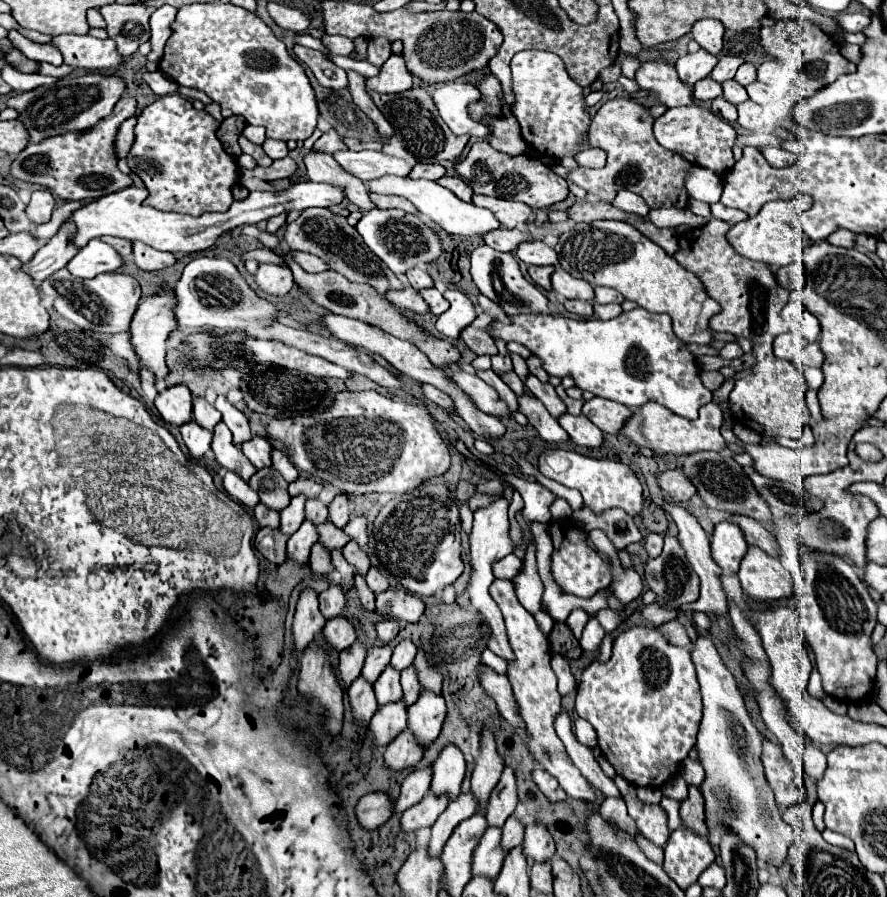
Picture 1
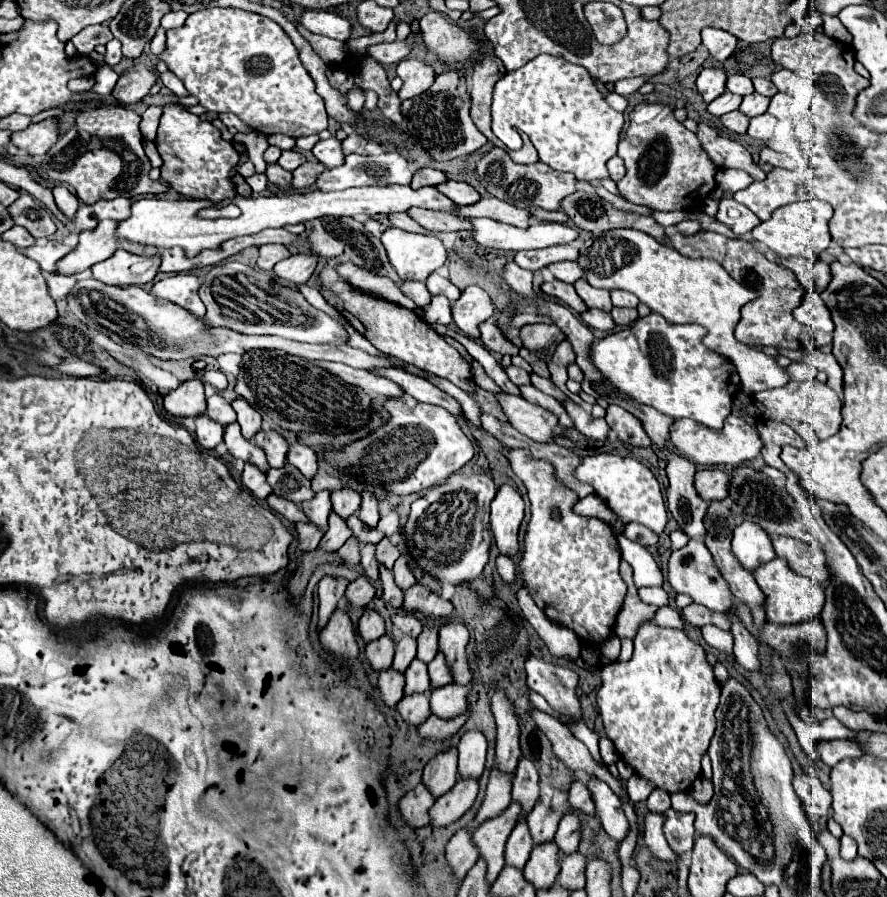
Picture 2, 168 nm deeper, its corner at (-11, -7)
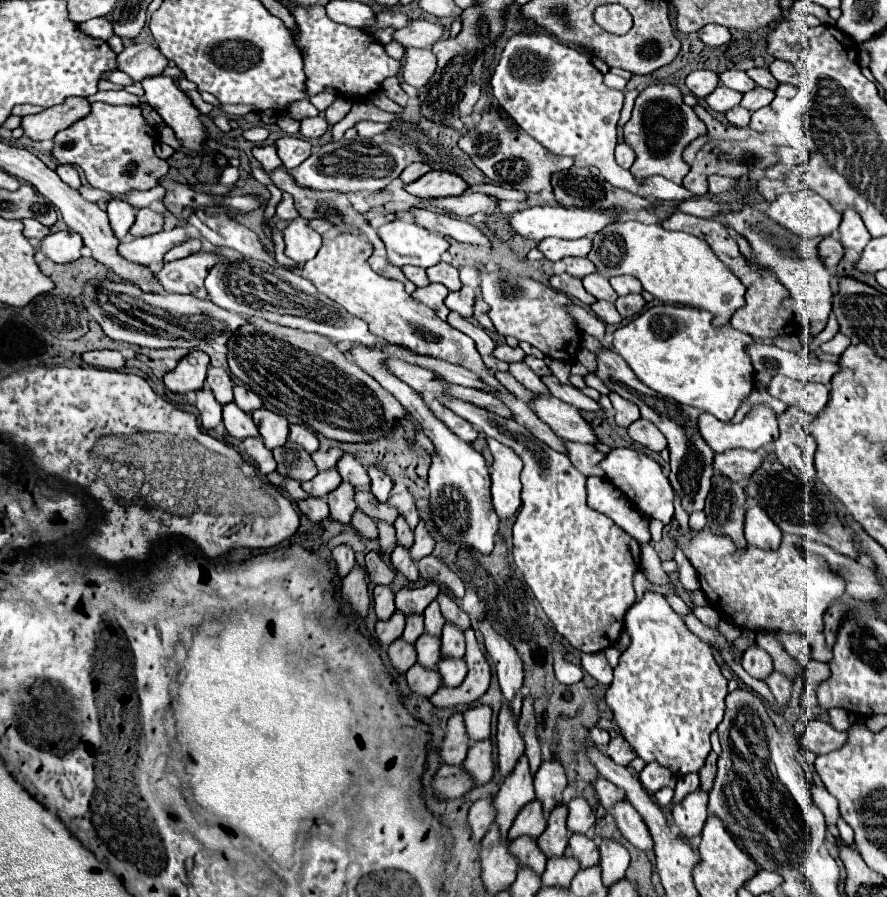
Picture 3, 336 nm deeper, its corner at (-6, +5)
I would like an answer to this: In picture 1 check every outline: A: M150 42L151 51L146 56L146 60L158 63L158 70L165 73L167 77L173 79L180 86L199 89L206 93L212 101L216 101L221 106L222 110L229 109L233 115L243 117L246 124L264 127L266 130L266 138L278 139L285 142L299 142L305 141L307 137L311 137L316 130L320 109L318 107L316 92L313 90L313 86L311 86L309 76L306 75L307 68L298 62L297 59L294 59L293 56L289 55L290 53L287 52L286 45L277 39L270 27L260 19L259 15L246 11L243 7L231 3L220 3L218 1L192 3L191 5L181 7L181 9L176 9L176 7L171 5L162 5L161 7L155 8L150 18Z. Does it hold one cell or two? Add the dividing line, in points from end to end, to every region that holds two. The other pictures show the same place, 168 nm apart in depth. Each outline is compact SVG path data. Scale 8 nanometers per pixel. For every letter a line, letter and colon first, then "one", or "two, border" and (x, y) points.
A: two, border (178, 9), (170, 27), (171, 34), (164, 44), (163, 54), (158, 63)

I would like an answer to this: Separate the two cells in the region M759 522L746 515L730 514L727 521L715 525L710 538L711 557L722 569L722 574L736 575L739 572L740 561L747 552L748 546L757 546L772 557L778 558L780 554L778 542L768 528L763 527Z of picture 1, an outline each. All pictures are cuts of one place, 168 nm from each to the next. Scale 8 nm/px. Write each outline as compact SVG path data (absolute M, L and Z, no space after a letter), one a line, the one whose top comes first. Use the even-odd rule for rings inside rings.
M730 514L727 517L727 521L738 525L748 546L757 546L762 551L765 551L765 553L772 555L772 557L778 558L780 554L778 542L768 528L763 527L759 523L760 521L746 515L738 514Z
M730 521L717 523L710 538L711 557L722 569L722 574L736 575L748 544L738 525Z

